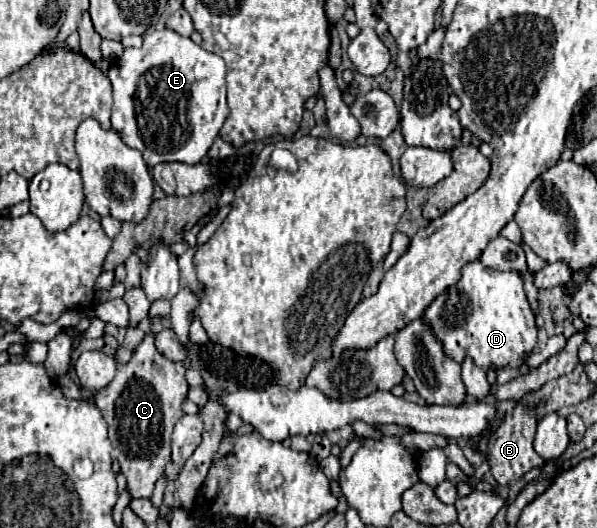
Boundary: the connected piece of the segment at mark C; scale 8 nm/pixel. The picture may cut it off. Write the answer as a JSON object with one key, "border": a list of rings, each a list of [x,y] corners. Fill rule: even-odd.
{"border":[[[146,335],[134,349],[132,361],[118,365],[114,381],[96,395],[96,405],[108,423],[108,437],[114,447],[112,457],[120,463],[134,499],[152,495],[154,483],[170,461],[172,429],[184,415],[180,405],[188,393],[184,371],[184,365],[176,365],[156,351],[154,335]]]}

